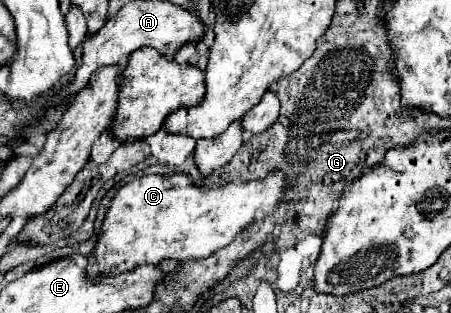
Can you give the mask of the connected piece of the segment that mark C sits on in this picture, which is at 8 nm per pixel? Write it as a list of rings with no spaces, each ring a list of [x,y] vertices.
[[[275,172],[265,180],[233,182],[233,184],[223,184],[221,188],[197,188],[191,182],[187,182],[185,174],[135,178],[133,182],[121,186],[119,192],[115,194],[105,214],[101,232],[97,236],[97,244],[89,254],[89,264],[85,274],[89,276],[91,282],[97,282],[103,276],[119,276],[143,264],[157,266],[163,260],[183,262],[183,260],[209,258],[213,252],[227,246],[251,222],[267,214],[273,214],[283,198],[285,192],[283,184],[285,184],[285,176],[281,176],[281,172]]]

